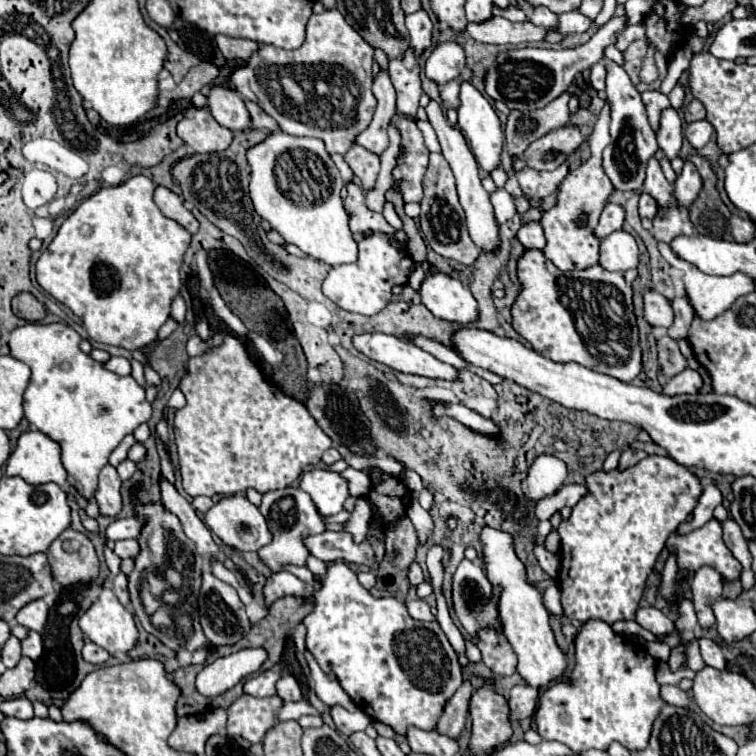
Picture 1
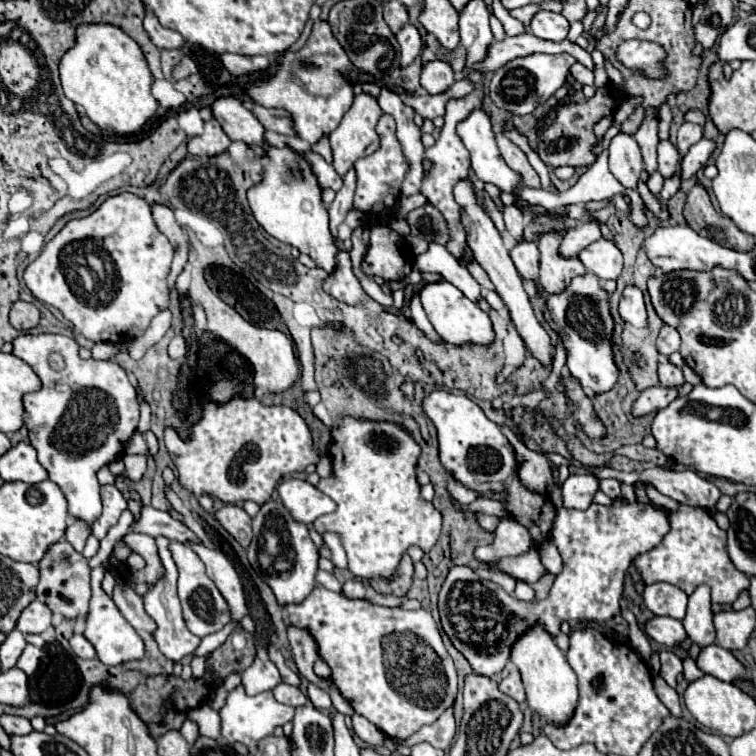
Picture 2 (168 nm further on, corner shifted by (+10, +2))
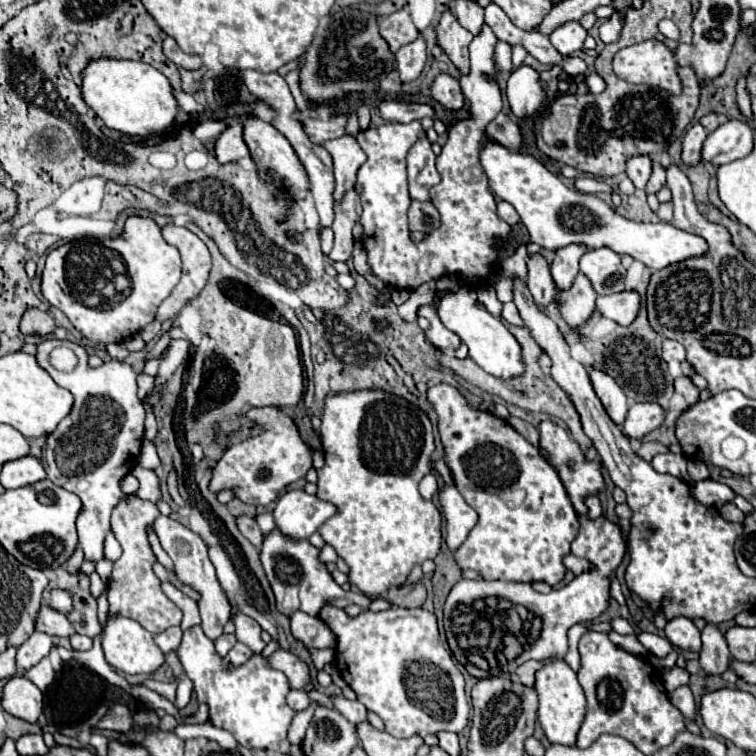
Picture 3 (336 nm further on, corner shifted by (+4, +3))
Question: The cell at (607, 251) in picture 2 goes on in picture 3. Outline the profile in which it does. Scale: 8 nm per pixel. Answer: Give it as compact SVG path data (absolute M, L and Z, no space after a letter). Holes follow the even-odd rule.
M599 247L595 251L587 251L581 257L581 273L589 277L597 295L609 295L623 291L625 267L621 265L621 257L609 247Z

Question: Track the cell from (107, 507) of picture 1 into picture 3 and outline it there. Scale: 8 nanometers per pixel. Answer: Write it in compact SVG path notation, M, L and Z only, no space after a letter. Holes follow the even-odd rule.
M123 497L119 501L119 505L111 515L111 531L115 539L121 543L123 555L113 563L113 575L107 585L109 611L139 621L151 633L161 633L167 627L181 623L179 607L169 597L165 597L165 593L161 591L161 581L153 573L153 563L157 559L149 547L145 527L151 525L157 515L159 515L157 507L139 497Z

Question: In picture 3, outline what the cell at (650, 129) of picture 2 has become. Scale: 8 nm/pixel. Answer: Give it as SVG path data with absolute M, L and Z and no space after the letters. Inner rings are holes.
M653 161L653 173L651 173L651 179L649 179L645 191L647 193L657 193L663 185L665 185L665 169L657 161Z

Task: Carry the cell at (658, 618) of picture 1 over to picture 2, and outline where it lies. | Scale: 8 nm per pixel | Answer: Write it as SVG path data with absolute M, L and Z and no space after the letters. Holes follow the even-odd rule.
M669 616L651 618L645 624L645 634L649 638L653 638L655 642L667 646L667 648L675 648L687 638L687 632L685 632L683 624L675 618L669 618Z

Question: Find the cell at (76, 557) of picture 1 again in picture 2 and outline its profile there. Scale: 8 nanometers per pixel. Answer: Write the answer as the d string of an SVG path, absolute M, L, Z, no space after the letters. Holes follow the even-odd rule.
M61 540L49 548L49 556L37 564L39 568L39 584L37 584L37 600L41 600L51 612L67 618L67 620L85 620L89 614L89 598L91 598L91 586L89 586L89 574L91 568L87 560L73 550L73 546L67 540Z

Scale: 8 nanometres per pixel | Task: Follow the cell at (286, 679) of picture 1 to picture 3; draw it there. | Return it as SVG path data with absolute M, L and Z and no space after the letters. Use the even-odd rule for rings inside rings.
M289 691L287 703L289 703L289 707L293 711L301 711L301 709L307 709L311 705L311 701L309 701L309 697L307 697L305 691Z

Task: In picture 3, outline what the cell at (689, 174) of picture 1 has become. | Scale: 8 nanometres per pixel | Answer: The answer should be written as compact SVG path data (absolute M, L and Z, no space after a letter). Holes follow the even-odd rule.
M727 121L707 135L701 159L711 165L723 165L745 157L753 149L753 131L745 121Z

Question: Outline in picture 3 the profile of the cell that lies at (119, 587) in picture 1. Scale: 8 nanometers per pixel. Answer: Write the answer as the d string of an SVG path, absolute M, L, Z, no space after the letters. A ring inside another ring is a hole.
M169 627L167 631L155 635L153 639L155 639L155 643L159 645L159 649L161 649L163 653L169 653L169 651L175 651L175 649L179 647L181 635L183 635L181 627Z

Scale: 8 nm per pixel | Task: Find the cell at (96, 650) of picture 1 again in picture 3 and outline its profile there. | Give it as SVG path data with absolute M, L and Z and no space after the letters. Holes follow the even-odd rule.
M75 633L75 635L71 635L71 645L77 651L89 651L93 647L93 639L87 637L87 635L77 635Z

